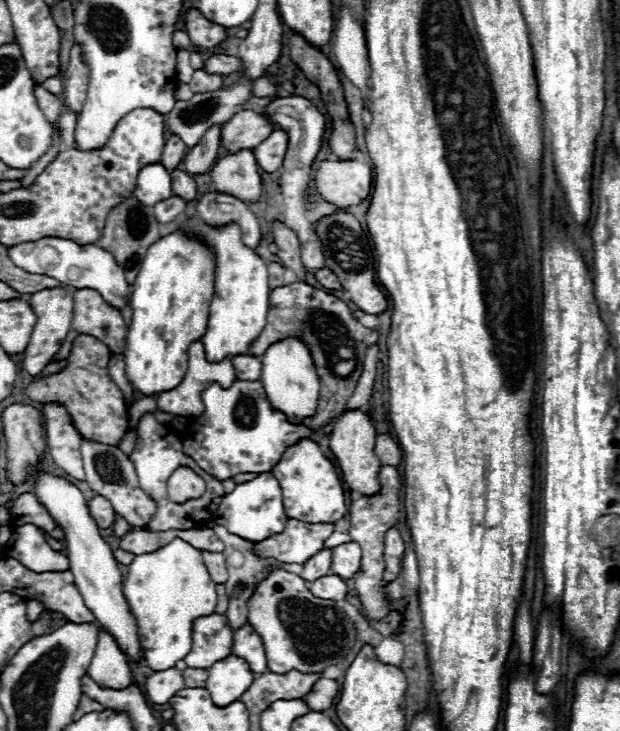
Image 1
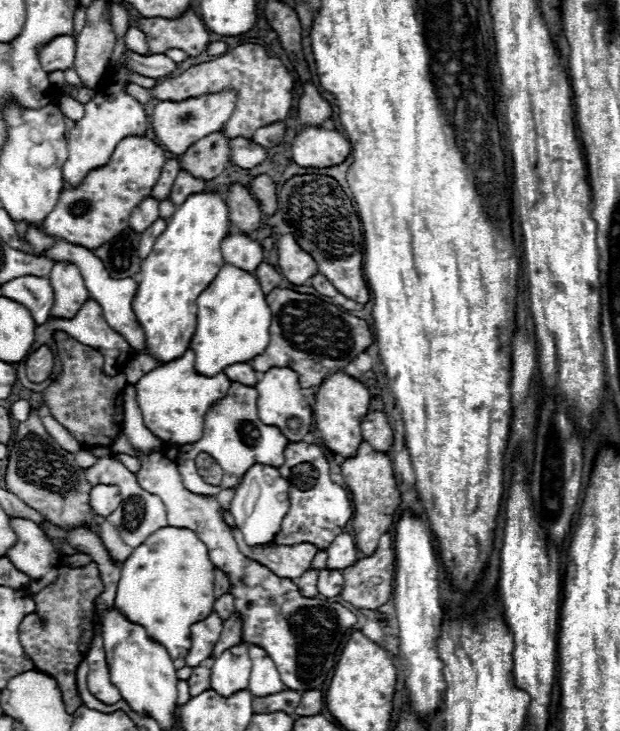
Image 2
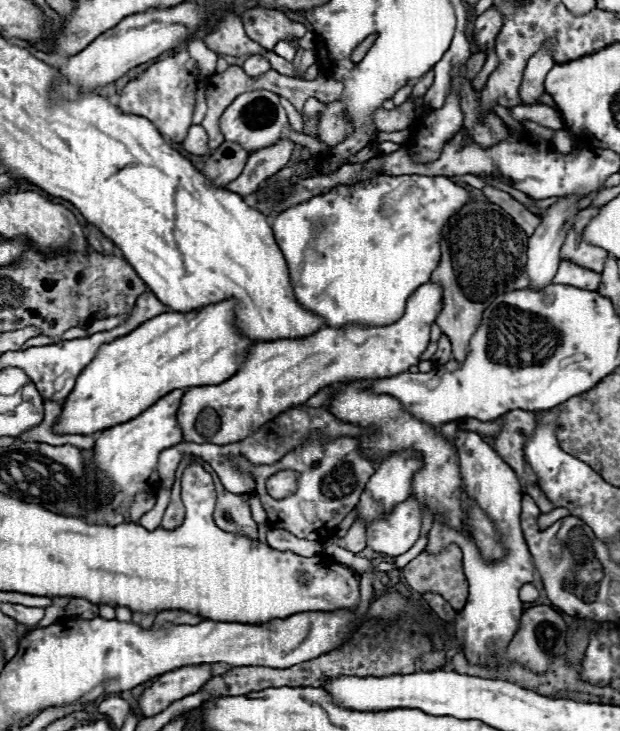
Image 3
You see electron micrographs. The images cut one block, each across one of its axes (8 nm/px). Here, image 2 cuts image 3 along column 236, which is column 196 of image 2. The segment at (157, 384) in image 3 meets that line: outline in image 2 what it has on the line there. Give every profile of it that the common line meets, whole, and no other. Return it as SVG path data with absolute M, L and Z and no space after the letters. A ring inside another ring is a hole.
M224 264L214 282L198 296L198 324L190 348L196 354L198 374L218 374L234 362L248 362L262 354L270 342L272 310L252 272Z

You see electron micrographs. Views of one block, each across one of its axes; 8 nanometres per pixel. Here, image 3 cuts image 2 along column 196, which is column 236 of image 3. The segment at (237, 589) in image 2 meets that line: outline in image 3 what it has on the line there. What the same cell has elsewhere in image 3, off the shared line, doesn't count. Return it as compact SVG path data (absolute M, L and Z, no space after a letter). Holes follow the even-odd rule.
M204 464L204 468L212 474L214 484L216 484L216 508L214 508L216 526L222 528L222 530L240 534L244 538L256 540L258 538L258 528L256 528L256 522L252 520L246 496L232 494L232 492L224 490L224 486L220 484L214 470L208 464Z

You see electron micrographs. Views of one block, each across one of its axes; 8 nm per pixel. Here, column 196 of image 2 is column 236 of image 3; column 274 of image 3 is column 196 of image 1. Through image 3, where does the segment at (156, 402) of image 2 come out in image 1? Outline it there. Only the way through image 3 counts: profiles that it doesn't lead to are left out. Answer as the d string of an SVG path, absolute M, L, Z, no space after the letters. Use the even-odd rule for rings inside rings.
M196 340L196 342L190 344L190 350L188 350L188 372L186 372L184 380L176 388L158 394L158 398L156 398L158 408L164 410L164 412L168 412L168 414L196 418L196 416L200 416L204 412L204 402L202 402L200 394L212 382L218 382L222 388L230 388L236 382L236 370L232 366L230 358L224 358L220 362L208 362L206 354L204 354L204 344L200 340Z

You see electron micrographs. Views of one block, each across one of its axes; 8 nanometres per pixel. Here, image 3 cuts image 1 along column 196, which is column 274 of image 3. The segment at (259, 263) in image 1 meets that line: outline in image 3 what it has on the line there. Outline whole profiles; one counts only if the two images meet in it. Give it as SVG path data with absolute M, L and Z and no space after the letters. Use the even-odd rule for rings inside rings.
M404 174L404 176L380 176L368 184L356 184L356 186L338 186L328 194L314 196L308 202L302 202L294 208L284 210L282 214L276 216L272 222L272 230L276 236L276 242L286 258L288 272L290 272L290 282L294 288L294 296L300 302L300 306L324 320L324 326L328 328L344 328L350 324L358 326L388 326L388 322L396 322L400 314L404 314L406 300L422 286L428 282L432 276L432 270L440 264L440 238L444 238L444 226L452 216L456 216L468 202L472 202L470 192L456 182L452 182L446 176L422 176L422 174Z

